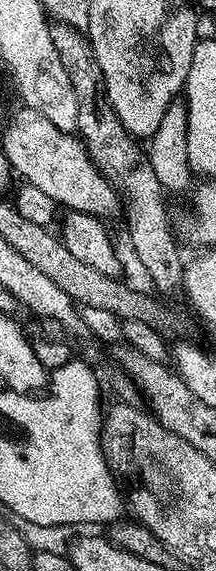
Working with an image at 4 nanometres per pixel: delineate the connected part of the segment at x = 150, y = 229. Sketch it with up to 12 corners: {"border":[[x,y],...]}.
{"border":[[50,22],[76,134],[117,190],[129,243],[159,290],[185,276],[167,192],[119,121],[82,28]]}

